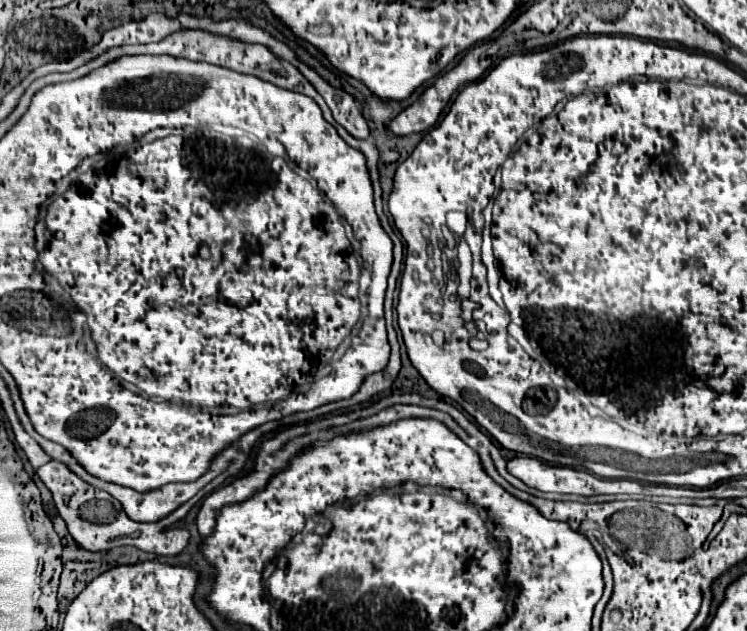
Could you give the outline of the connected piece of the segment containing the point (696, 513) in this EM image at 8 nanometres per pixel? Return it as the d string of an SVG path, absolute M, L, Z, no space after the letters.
M719 499L716 505L708 508L678 504L671 505L670 510L685 523L691 539L706 539L722 517L726 504L727 499Z

